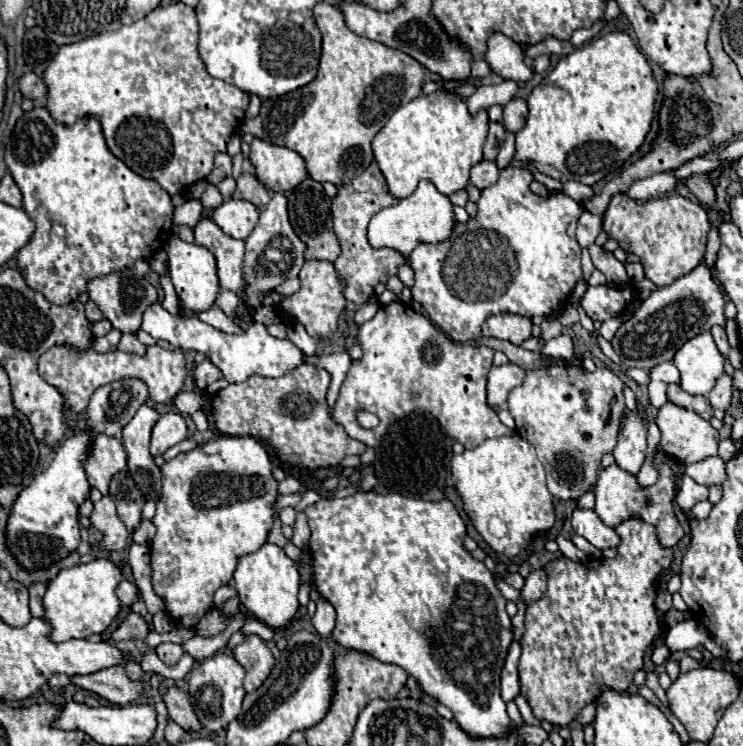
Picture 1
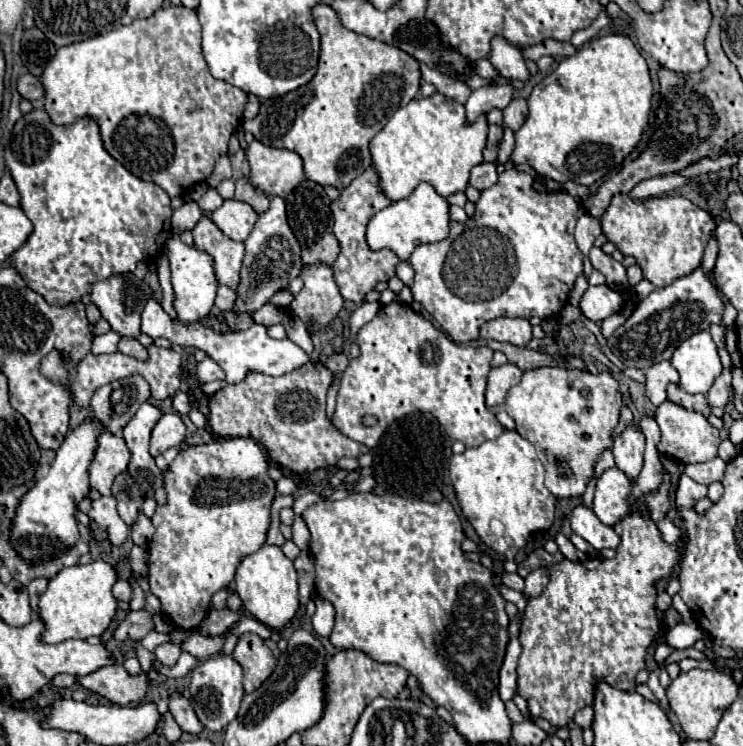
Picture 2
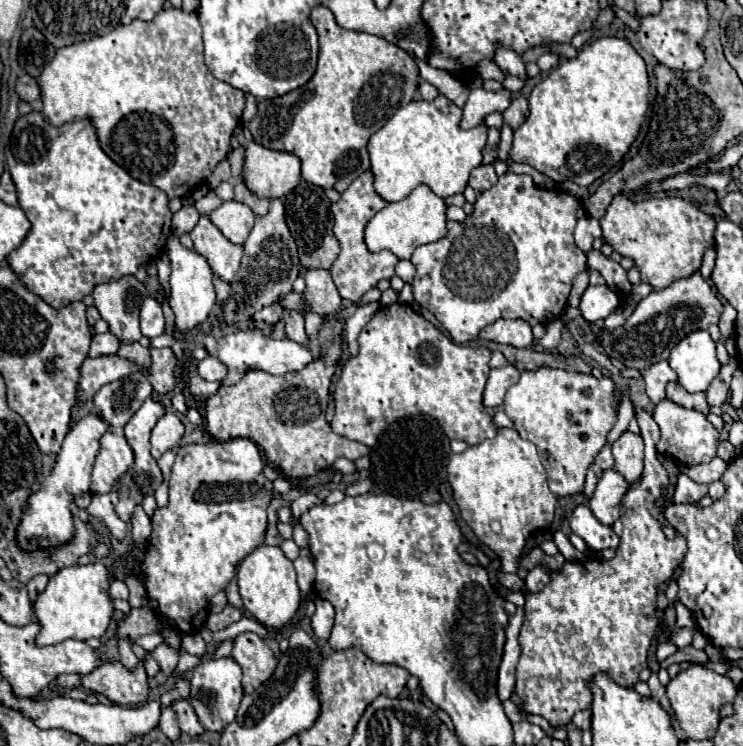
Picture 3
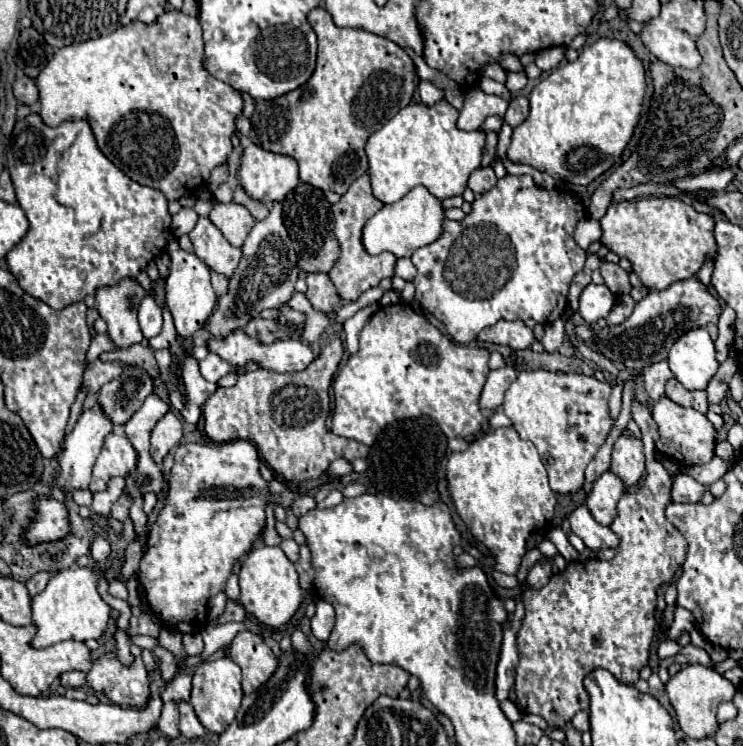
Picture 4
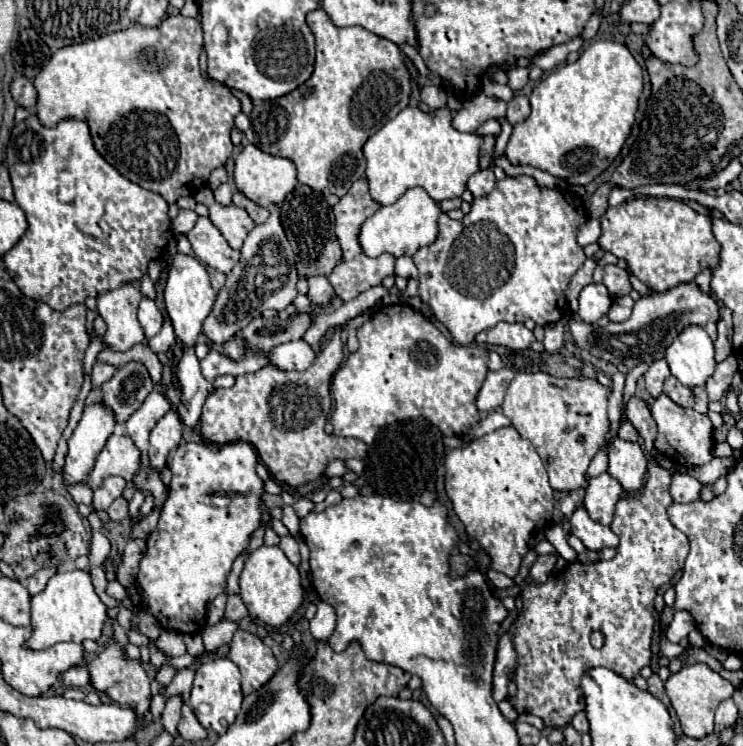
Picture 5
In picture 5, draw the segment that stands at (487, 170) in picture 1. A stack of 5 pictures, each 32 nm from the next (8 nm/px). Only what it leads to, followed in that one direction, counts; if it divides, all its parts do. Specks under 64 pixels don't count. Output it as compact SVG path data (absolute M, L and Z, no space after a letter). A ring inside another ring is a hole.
M486 168L486 170L478 170L470 176L468 190L474 194L474 198L480 198L480 196L486 196L488 192L492 192L494 184L496 184L494 172L492 172L492 168Z

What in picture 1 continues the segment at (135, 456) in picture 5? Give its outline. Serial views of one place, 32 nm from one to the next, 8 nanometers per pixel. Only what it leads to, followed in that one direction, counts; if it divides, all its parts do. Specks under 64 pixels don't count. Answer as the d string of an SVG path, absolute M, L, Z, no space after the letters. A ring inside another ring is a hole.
M100 434L92 436L92 452L88 452L88 458L84 462L84 470L90 486L106 494L110 478L122 468L126 468L126 458L128 456L120 440Z

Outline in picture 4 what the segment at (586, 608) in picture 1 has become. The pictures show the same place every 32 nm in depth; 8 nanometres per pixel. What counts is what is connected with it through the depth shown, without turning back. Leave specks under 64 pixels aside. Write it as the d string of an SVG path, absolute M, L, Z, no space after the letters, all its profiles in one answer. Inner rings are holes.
M636 400L632 402L632 418L642 430L646 474L644 480L636 488L630 488L618 504L618 518L610 526L620 538L616 556L608 562L600 559L570 562L562 572L552 574L550 582L542 590L526 588L522 592L526 614L518 632L520 662L516 666L516 704L520 712L538 714L554 728L564 728L578 710L588 710L590 700L584 688L584 678L594 668L604 668L612 672L612 676L622 684L634 684L640 678L638 672L648 664L648 650L656 628L656 590L660 588L660 584L672 580L676 570L682 568L684 556L688 552L684 536L676 528L672 528L672 524L668 524L664 516L664 508L672 502L672 480L666 468L656 460L654 444L658 440L658 426L648 408L638 404Z

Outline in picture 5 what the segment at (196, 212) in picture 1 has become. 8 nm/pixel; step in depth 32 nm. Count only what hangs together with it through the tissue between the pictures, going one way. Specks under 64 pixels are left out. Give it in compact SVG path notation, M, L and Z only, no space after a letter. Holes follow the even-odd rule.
M180 210L180 214L172 220L172 230L176 236L188 234L198 220L198 214L194 210Z

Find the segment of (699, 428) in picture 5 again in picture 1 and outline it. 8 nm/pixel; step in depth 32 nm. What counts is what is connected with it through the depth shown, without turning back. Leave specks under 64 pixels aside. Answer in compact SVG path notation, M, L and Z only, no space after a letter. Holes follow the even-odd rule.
M666 402L660 412L658 412L658 418L656 418L656 424L662 432L662 440L660 440L660 448L676 458L678 462L682 464L692 464L692 462L698 462L698 460L704 460L708 456L716 456L718 452L718 430L714 430L702 416L698 416L696 412L688 412L680 406L674 406L672 402Z

